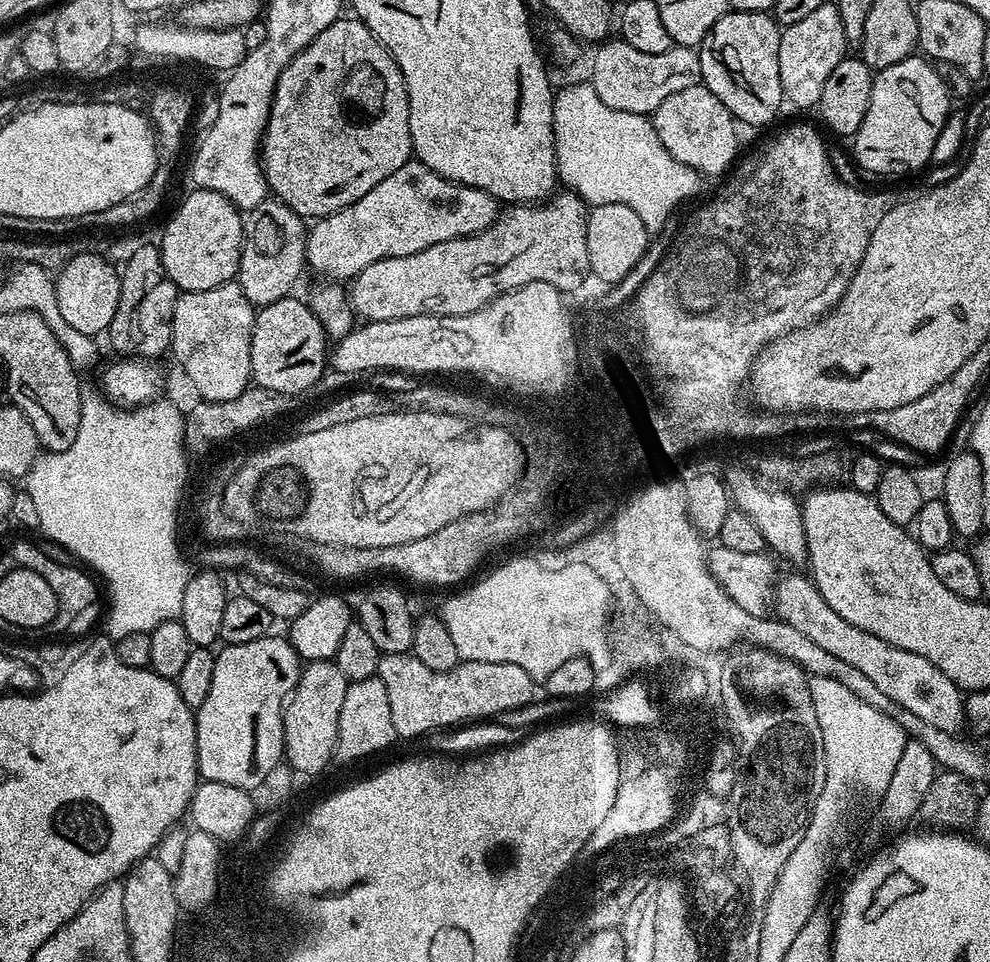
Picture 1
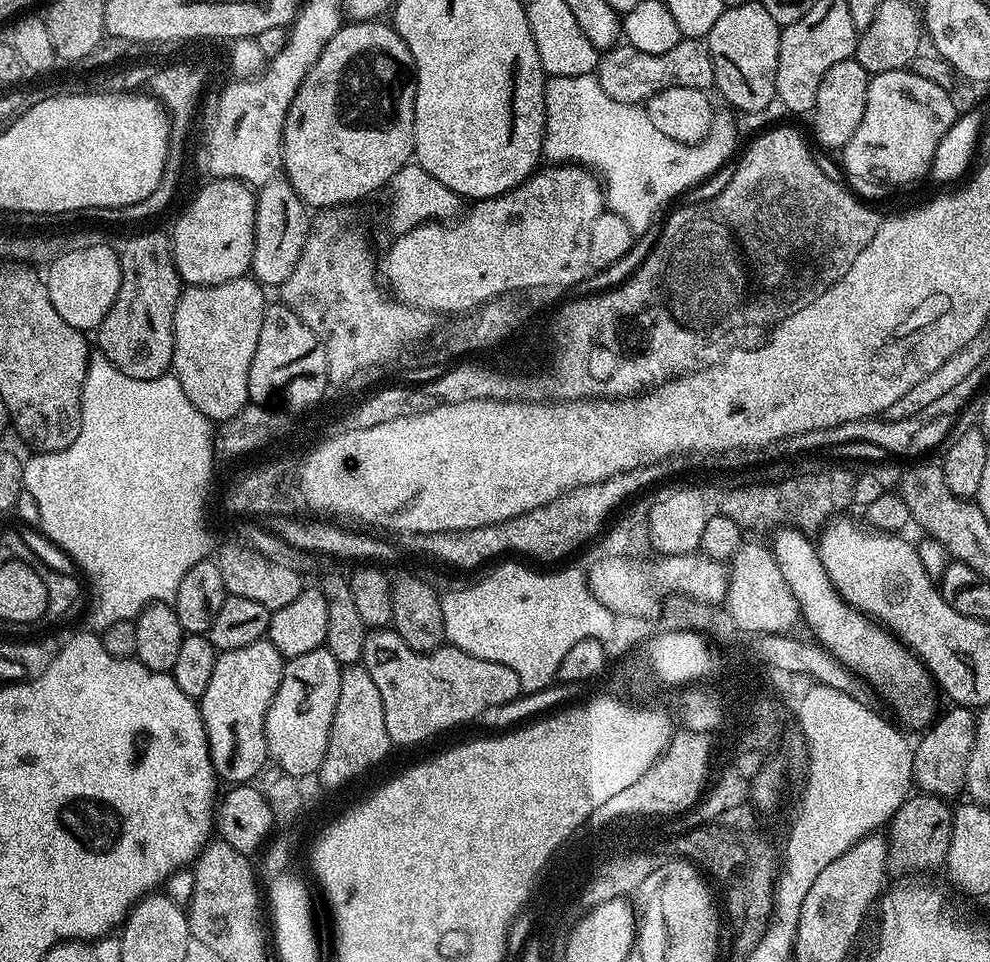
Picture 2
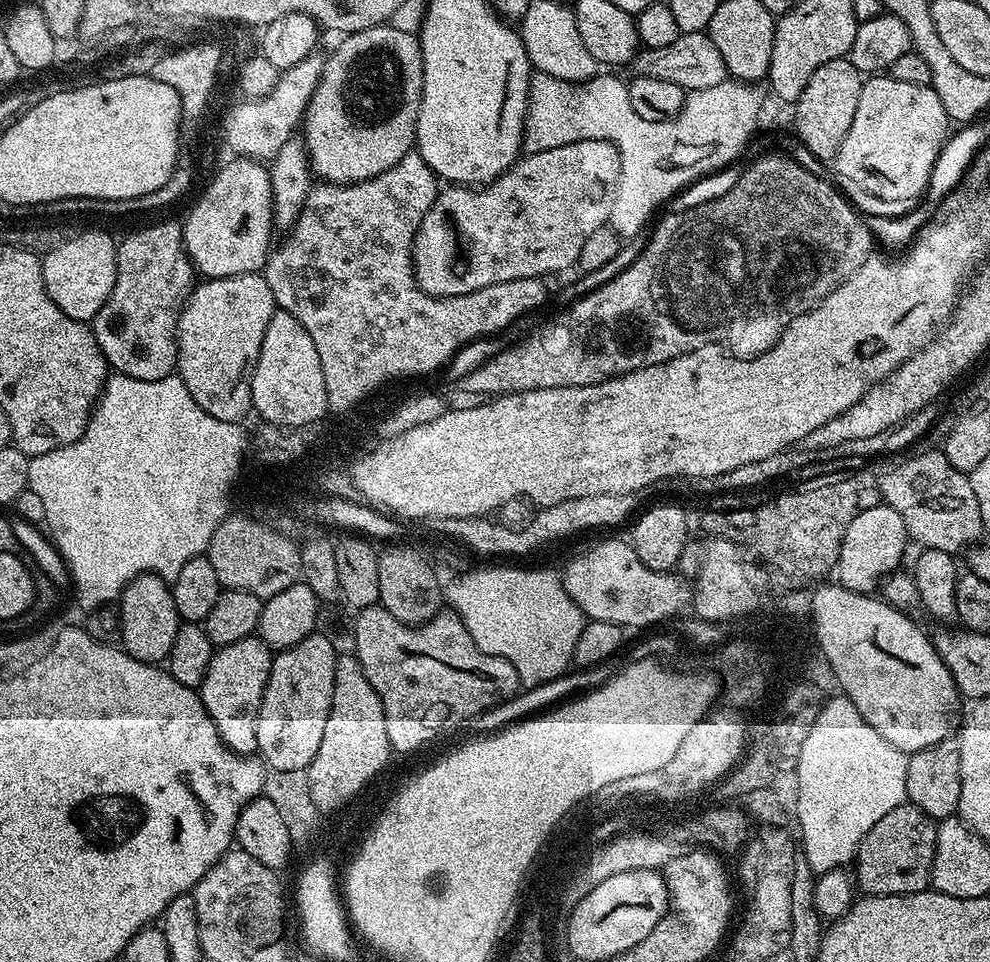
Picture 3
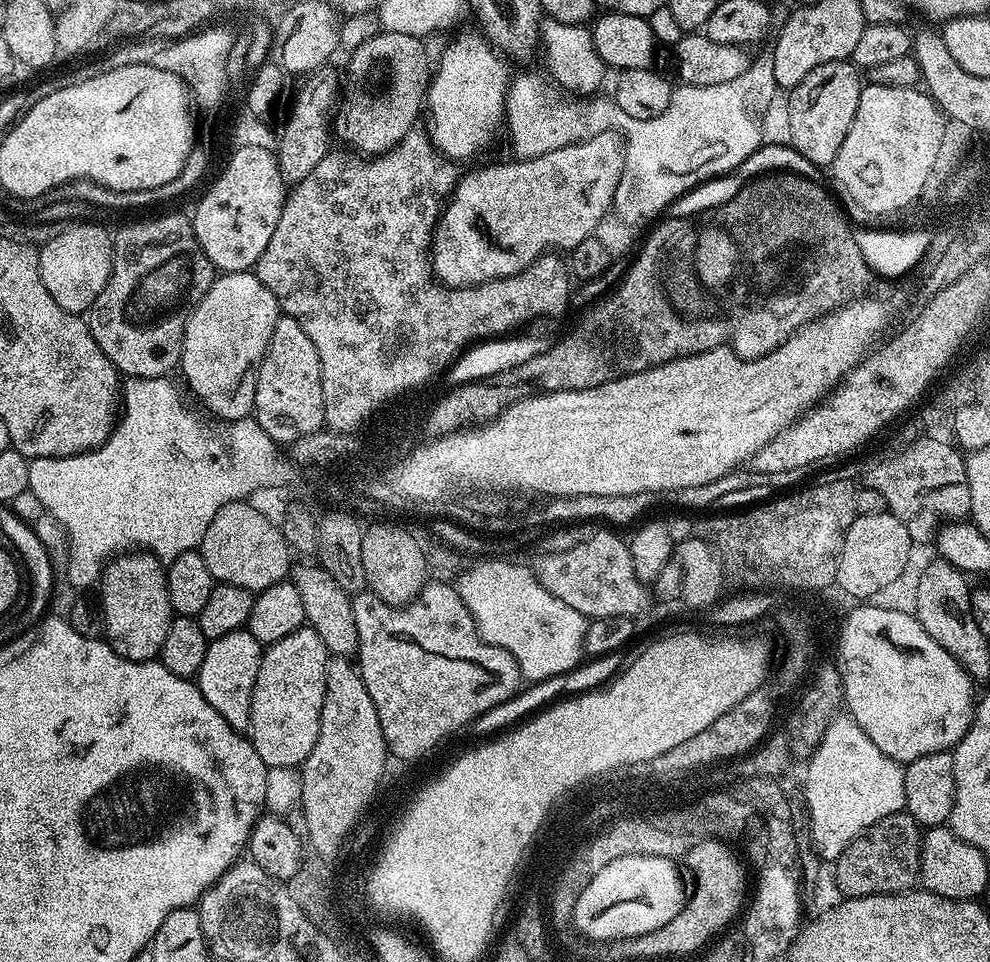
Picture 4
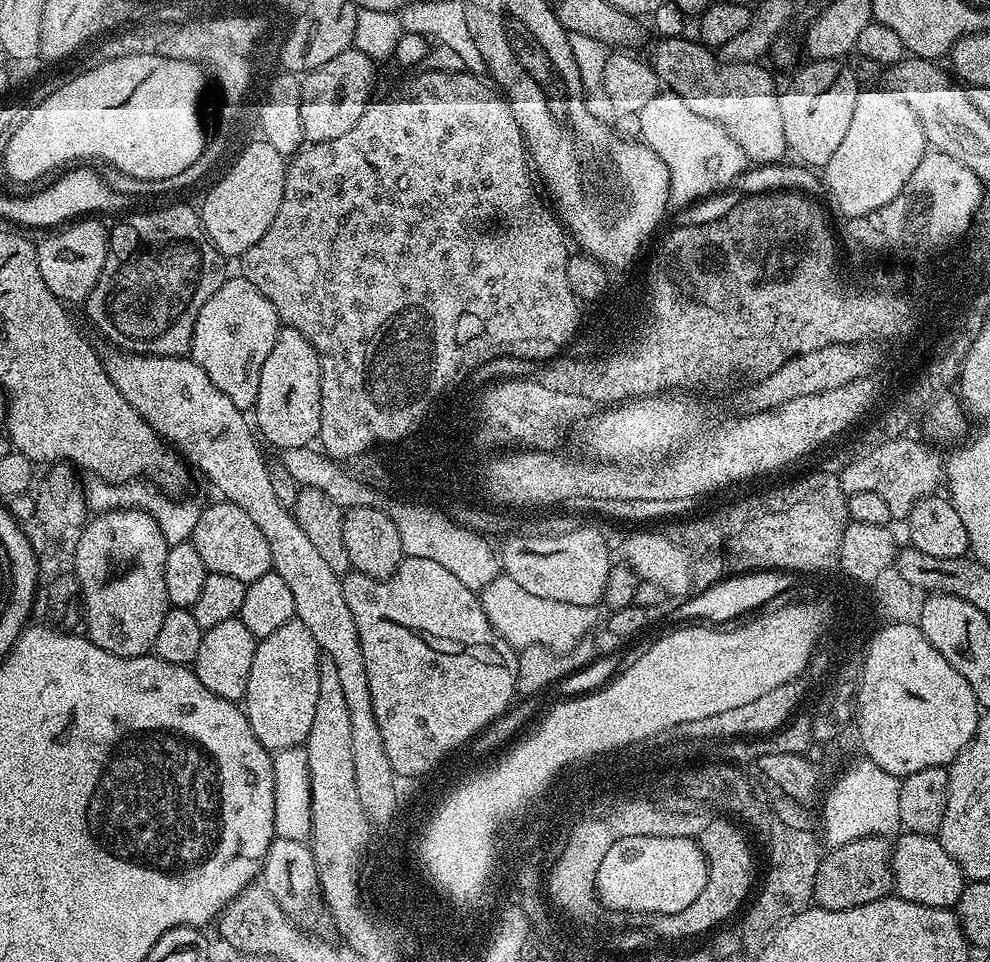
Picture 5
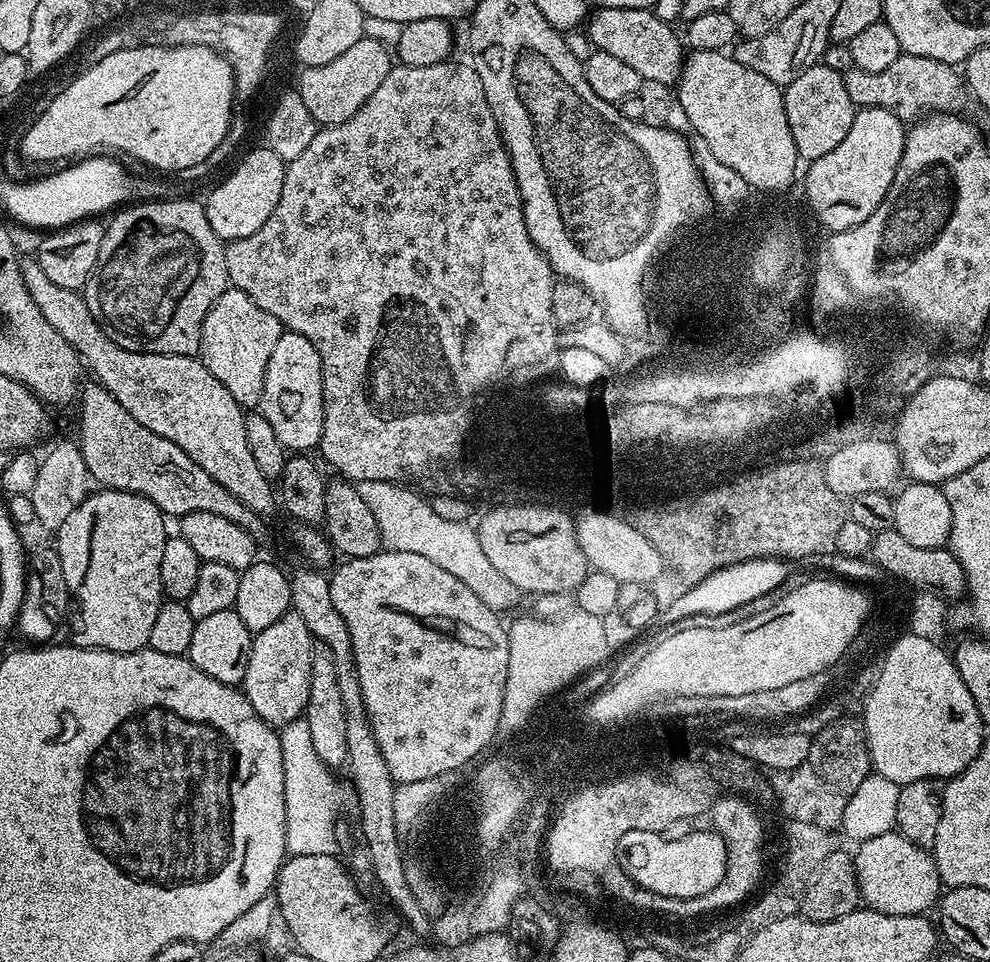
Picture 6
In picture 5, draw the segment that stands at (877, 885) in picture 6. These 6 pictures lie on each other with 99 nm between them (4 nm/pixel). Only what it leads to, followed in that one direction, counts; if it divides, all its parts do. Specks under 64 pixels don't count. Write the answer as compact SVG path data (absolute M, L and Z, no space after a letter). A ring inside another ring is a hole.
M904 832L892 844L892 886L895 895L910 902L931 908L955 909L966 883L964 871L946 854L935 835L923 836L917 832Z

